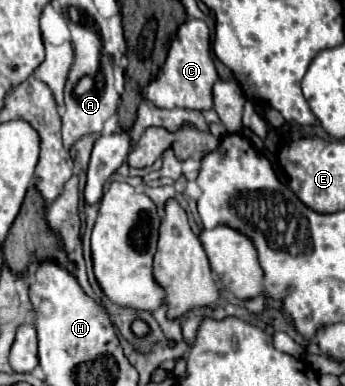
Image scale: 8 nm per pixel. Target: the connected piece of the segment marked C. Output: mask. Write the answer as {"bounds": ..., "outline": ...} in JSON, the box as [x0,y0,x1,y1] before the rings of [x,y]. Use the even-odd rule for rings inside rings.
{"bounds":[142,20,218,110],"outline":[[[188,20],[184,22],[176,38],[170,44],[168,58],[162,66],[162,74],[144,88],[142,96],[152,104],[152,106],[162,106],[162,108],[190,108],[190,110],[208,110],[212,108],[212,86],[218,80],[218,72],[214,66],[214,60],[210,56],[210,30],[204,20]]]}

